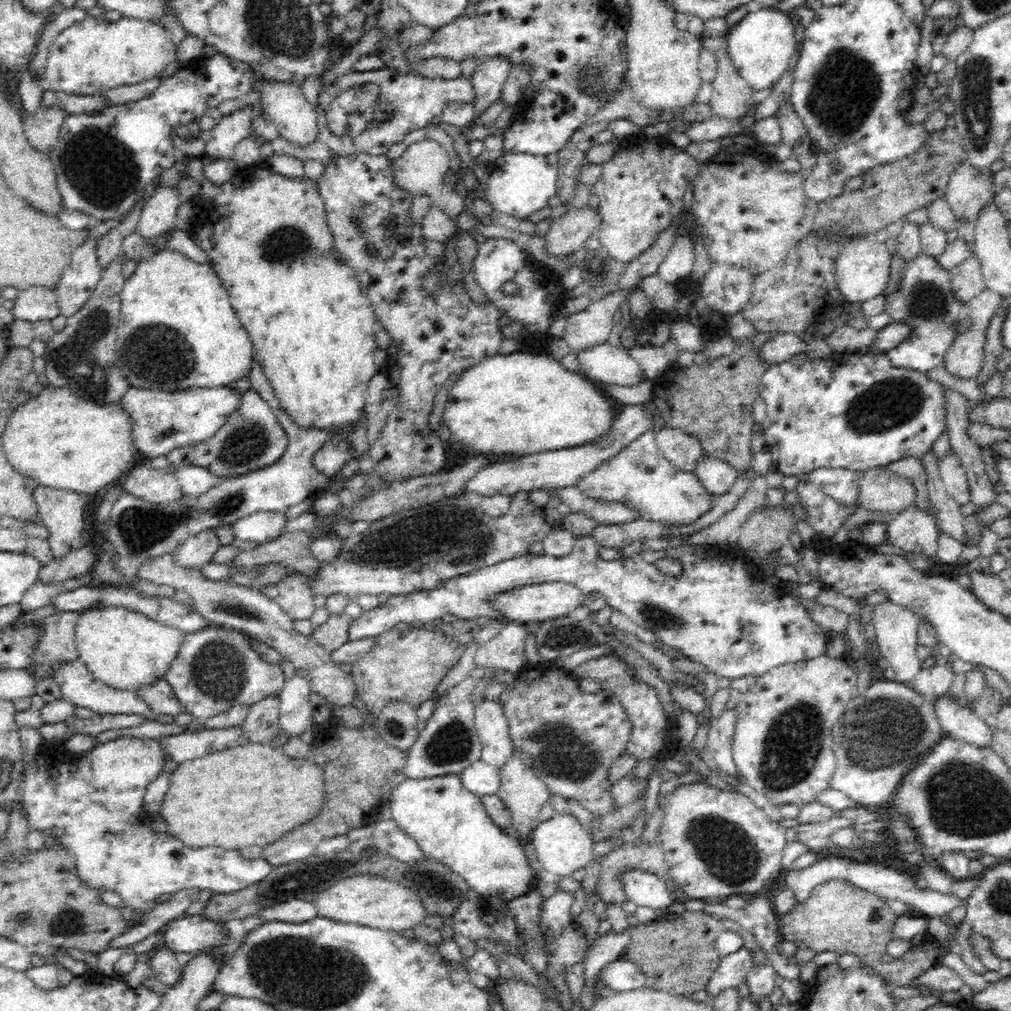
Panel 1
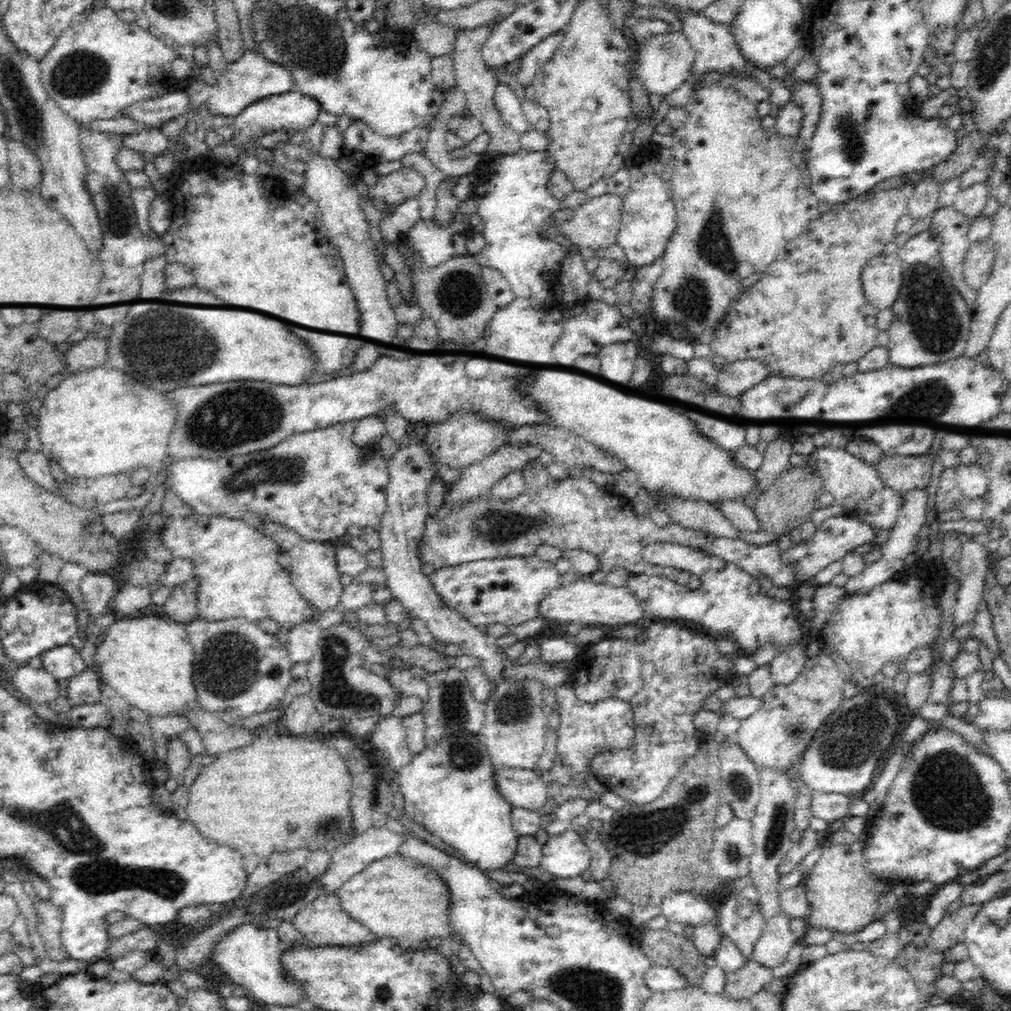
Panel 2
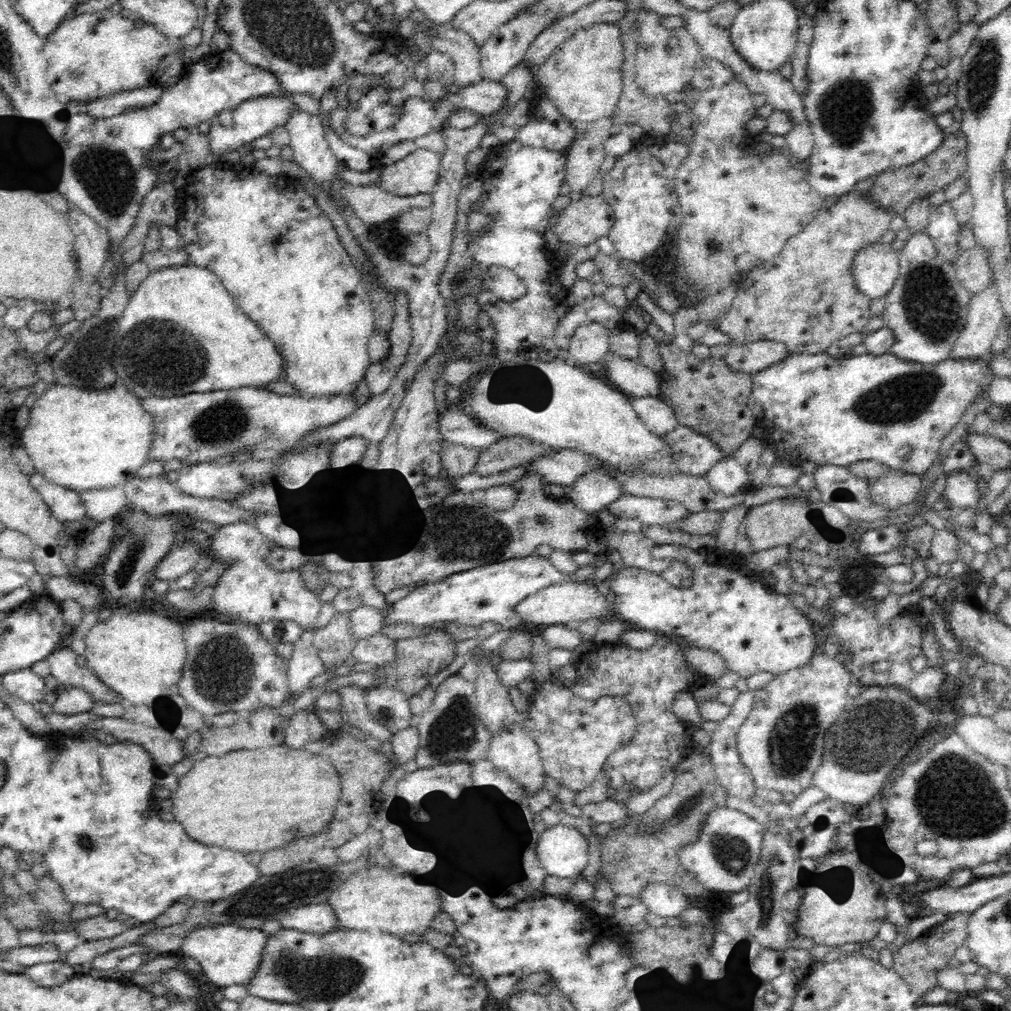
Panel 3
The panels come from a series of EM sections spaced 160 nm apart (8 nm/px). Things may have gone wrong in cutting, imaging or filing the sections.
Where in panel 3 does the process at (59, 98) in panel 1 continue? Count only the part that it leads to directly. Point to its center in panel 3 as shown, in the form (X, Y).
(101, 108)

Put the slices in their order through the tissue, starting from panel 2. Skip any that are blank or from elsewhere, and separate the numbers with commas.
2, 3, 1

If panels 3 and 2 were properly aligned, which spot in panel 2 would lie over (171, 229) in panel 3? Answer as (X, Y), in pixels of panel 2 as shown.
(170, 238)

